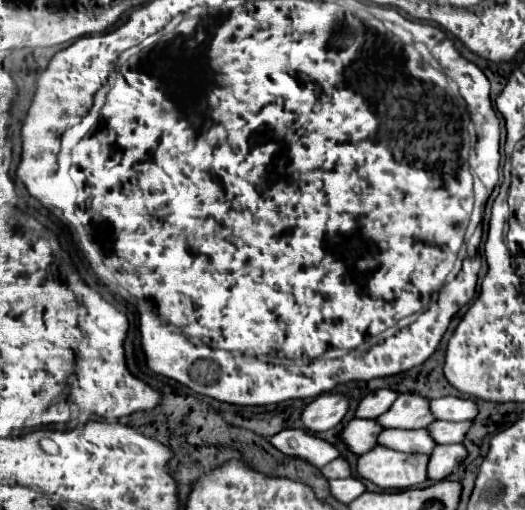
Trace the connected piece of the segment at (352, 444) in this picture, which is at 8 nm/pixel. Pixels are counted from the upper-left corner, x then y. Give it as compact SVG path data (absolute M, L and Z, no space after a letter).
M350 420L340 432L340 440L350 452L362 456L376 446L378 432L382 430L374 420Z

